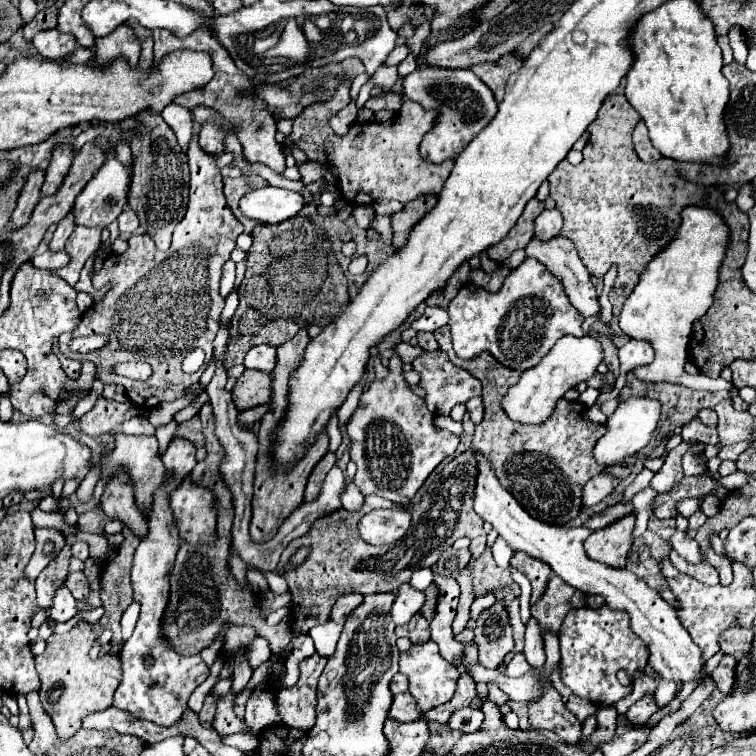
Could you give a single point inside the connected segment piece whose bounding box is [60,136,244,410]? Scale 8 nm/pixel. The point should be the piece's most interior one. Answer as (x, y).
(138, 313)

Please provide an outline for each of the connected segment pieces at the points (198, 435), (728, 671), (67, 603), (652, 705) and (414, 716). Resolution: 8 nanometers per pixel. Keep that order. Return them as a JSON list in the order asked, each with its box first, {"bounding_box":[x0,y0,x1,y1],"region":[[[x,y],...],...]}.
[{"bounding_box":[174,416,204,448],"region":[[[194,416],[192,420],[180,424],[180,426],[178,426],[178,432],[174,432],[174,438],[186,438],[186,440],[190,440],[196,448],[204,446],[204,434],[202,434],[200,418]]]},{"bounding_box":[712,656,736,694],"region":[[[724,656],[720,660],[720,664],[712,672],[712,678],[716,682],[716,688],[722,694],[726,694],[728,690],[732,690],[732,684],[734,684],[734,664],[736,664],[736,660],[732,656]]]},{"bounding_box":[50,586,76,622],"region":[[[64,586],[56,592],[56,600],[50,610],[50,618],[54,622],[68,622],[74,616],[76,616],[76,600],[72,600],[72,596],[68,596],[68,590]]]},{"bounding_box":[624,694,660,724],"region":[[[646,694],[646,696],[642,696],[638,702],[634,702],[624,716],[628,718],[630,724],[638,724],[638,722],[646,722],[646,720],[648,720],[654,712],[658,712],[658,710],[660,710],[660,706],[656,704],[654,694]]]},{"bounding_box":[388,692,422,722],"region":[[[402,692],[402,694],[394,696],[388,718],[394,718],[400,722],[412,722],[412,720],[418,720],[420,716],[422,716],[422,710],[418,708],[418,704],[410,692]]]}]

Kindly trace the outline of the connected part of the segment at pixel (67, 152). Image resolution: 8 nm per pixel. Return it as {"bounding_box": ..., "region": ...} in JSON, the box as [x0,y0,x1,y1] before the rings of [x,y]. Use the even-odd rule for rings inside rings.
{"bounding_box":[42,146,74,196],"region":[[[60,146],[54,150],[54,156],[46,170],[46,182],[42,186],[42,196],[50,196],[52,192],[56,192],[56,188],[60,188],[60,182],[70,170],[72,158],[74,158],[74,152],[70,146]]]}

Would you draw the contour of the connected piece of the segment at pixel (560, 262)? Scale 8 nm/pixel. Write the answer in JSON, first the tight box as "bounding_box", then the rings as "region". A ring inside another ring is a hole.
{"bounding_box":[526,236,600,318],"region":[[[558,236],[556,240],[550,240],[548,244],[540,242],[538,238],[532,238],[532,242],[530,242],[528,248],[526,248],[526,254],[532,256],[532,258],[536,258],[538,262],[542,262],[542,264],[546,266],[546,270],[560,280],[560,284],[564,286],[564,292],[566,292],[566,296],[570,298],[572,306],[576,306],[578,312],[580,312],[584,318],[592,318],[592,316],[598,314],[600,306],[598,306],[598,298],[596,298],[596,292],[594,292],[594,286],[592,286],[592,282],[590,282],[588,270],[584,268],[582,260],[580,260],[580,256],[578,256],[578,252],[576,252],[576,248],[574,248],[574,244],[572,244],[568,238]]]}

